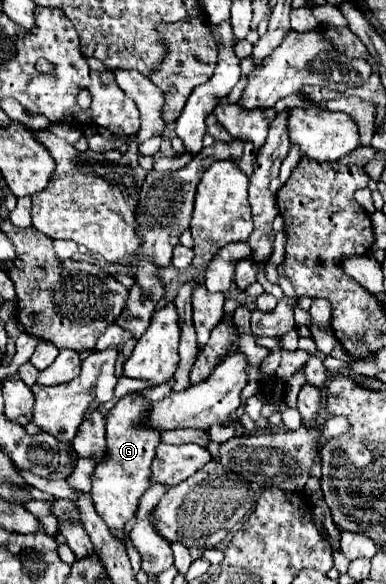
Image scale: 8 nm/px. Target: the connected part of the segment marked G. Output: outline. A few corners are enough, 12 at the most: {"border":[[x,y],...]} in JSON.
{"border":[[130,392],[106,416],[90,496],[124,540],[150,488],[160,432]]}

